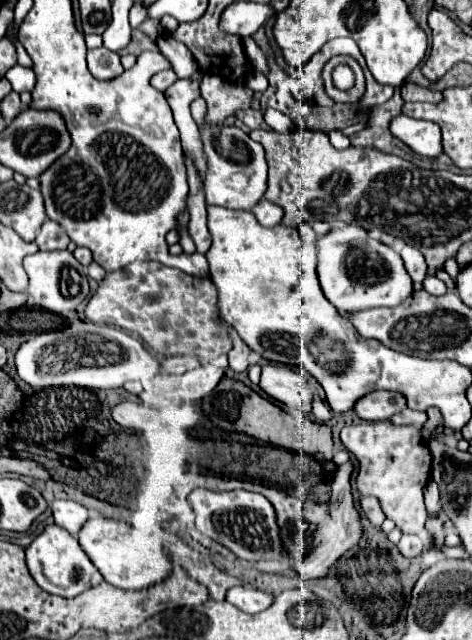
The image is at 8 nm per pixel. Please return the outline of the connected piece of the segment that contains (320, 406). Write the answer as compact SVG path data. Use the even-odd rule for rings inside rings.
M315 393L315 399L313 399L313 417L317 423L327 423L333 419L333 411L319 399L319 395Z

